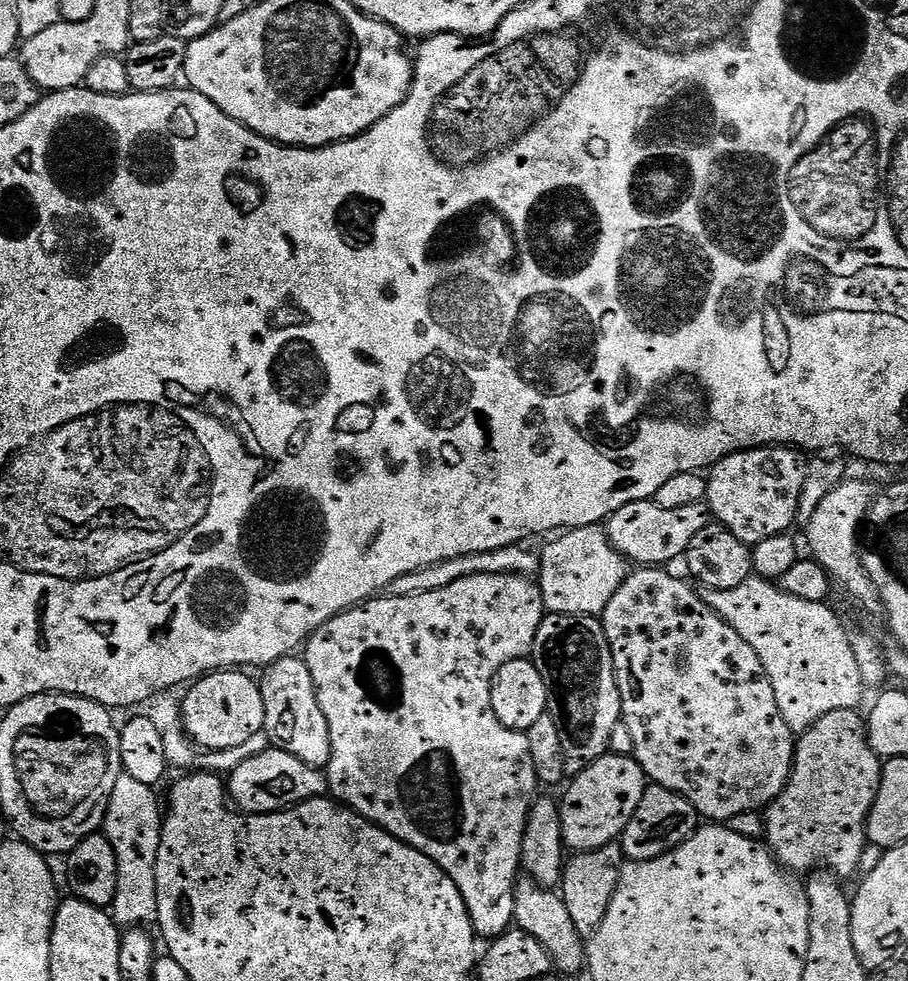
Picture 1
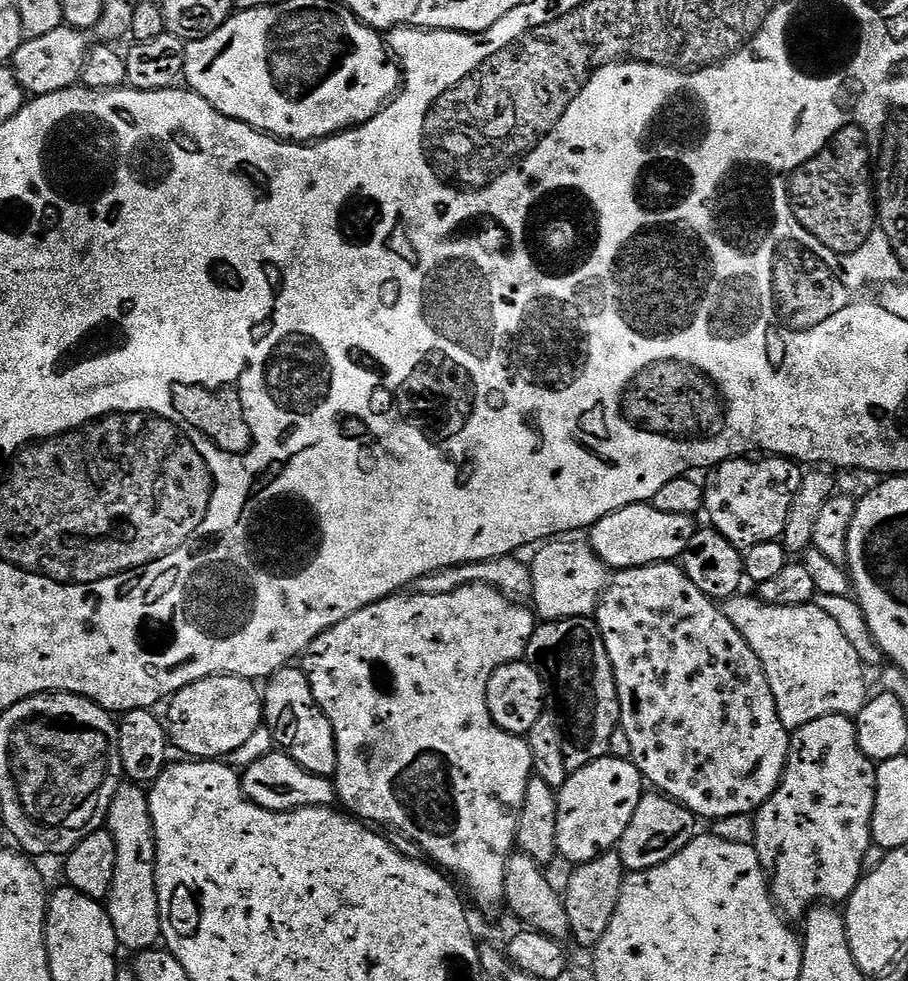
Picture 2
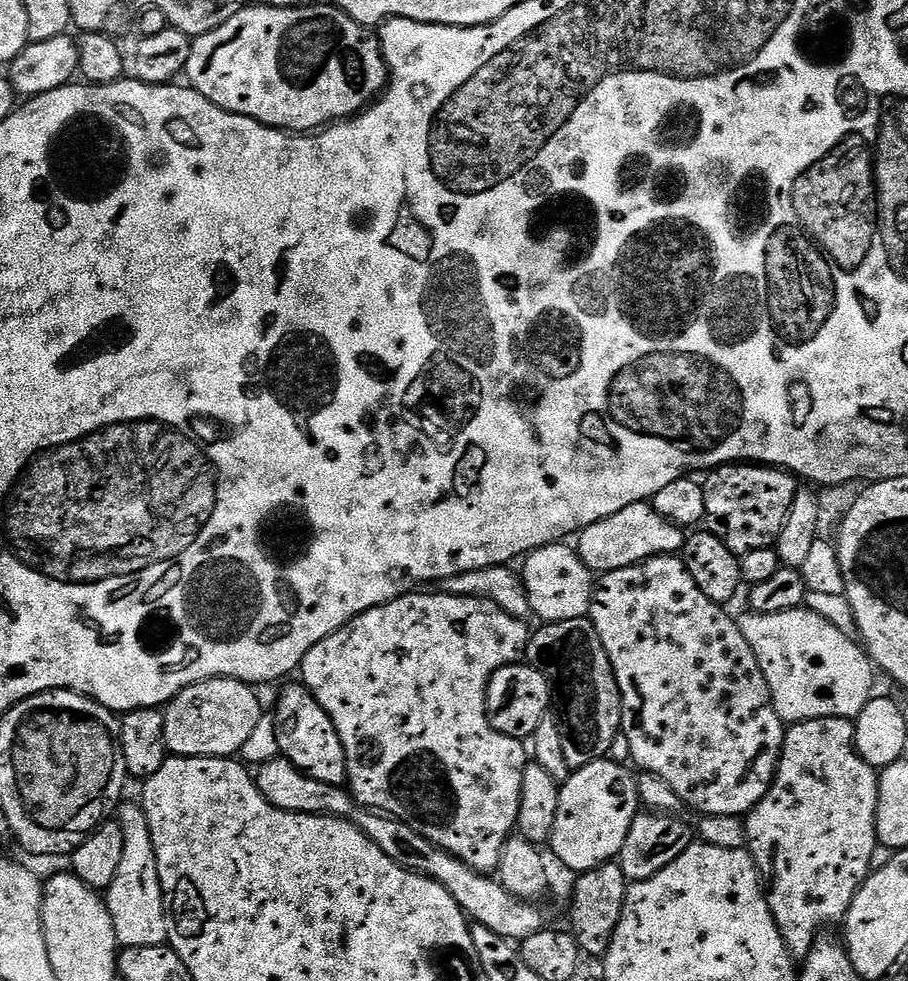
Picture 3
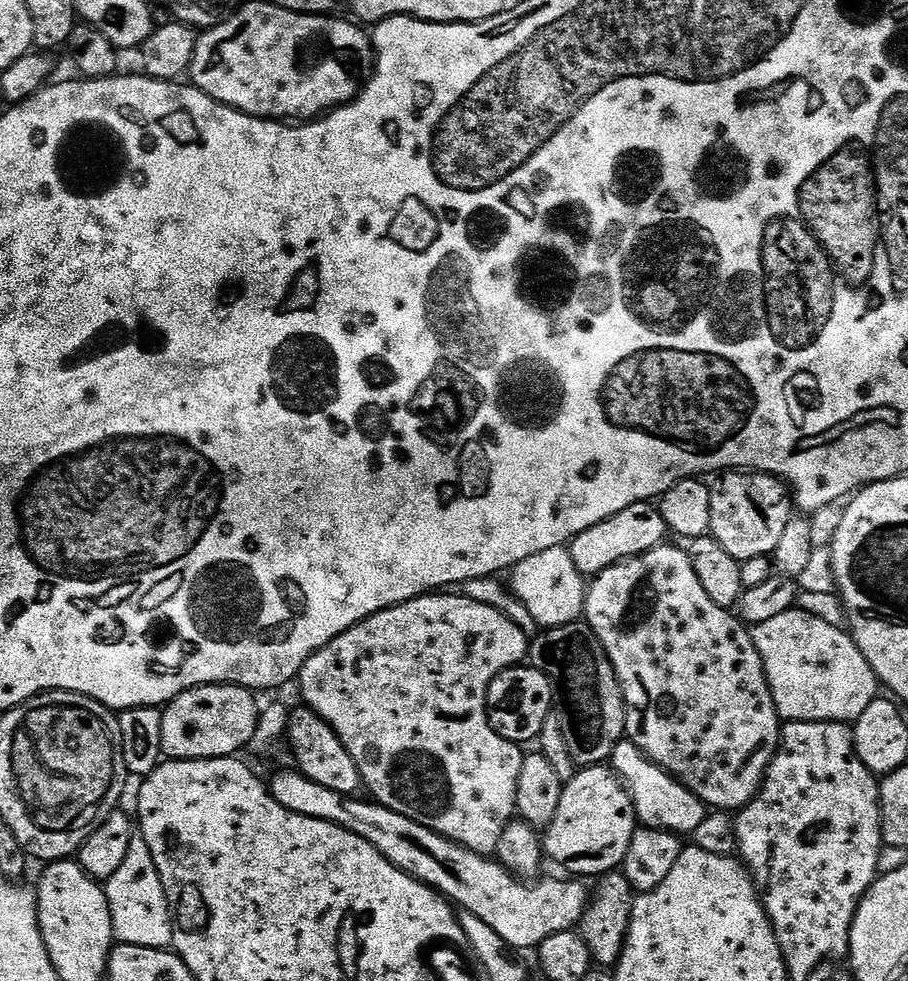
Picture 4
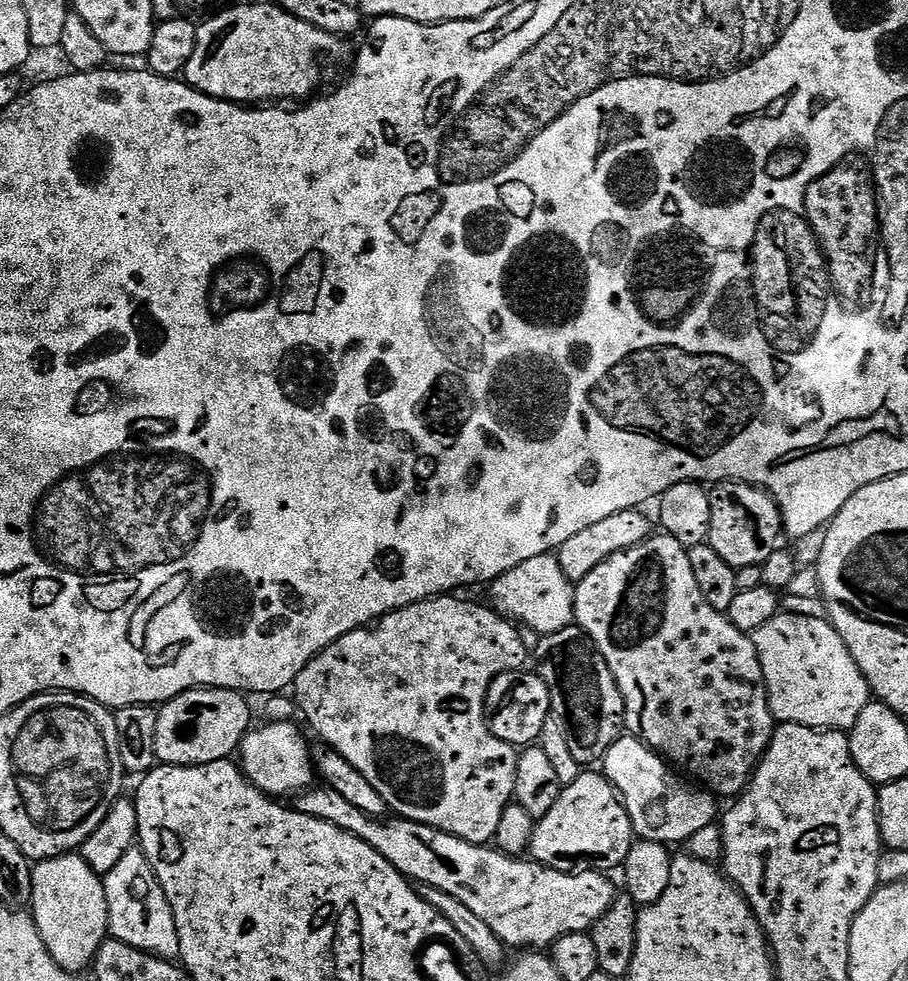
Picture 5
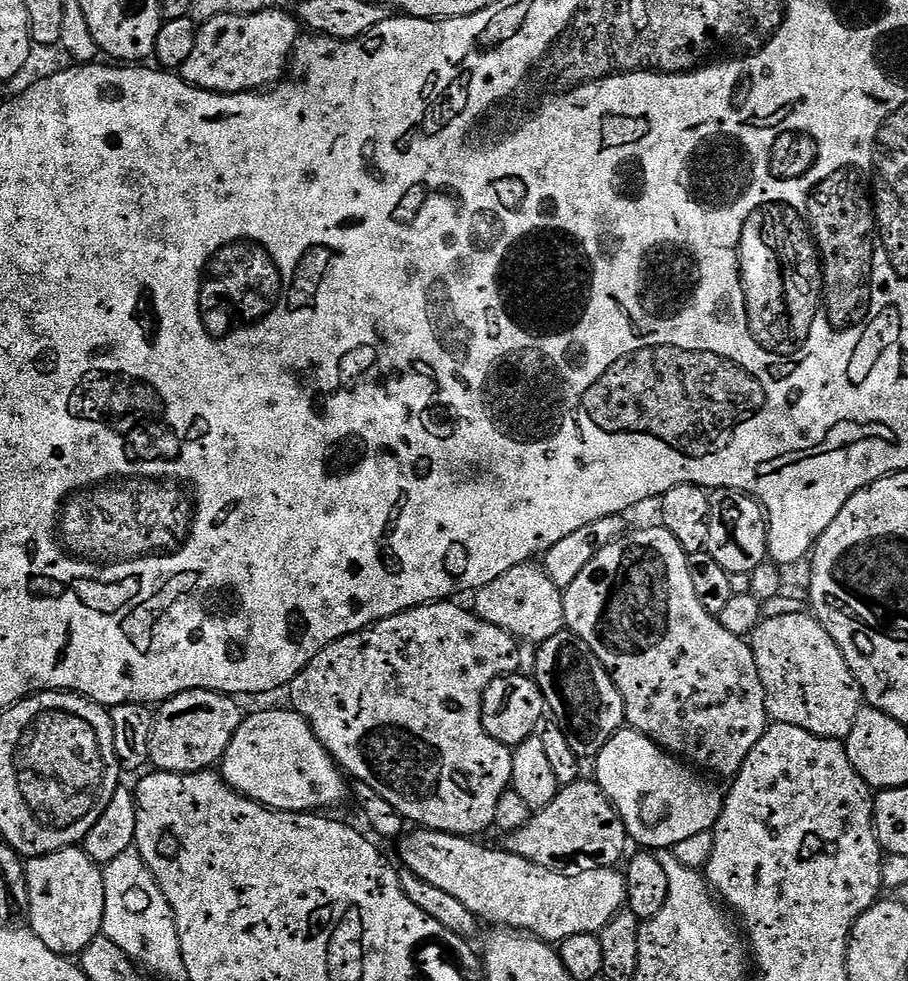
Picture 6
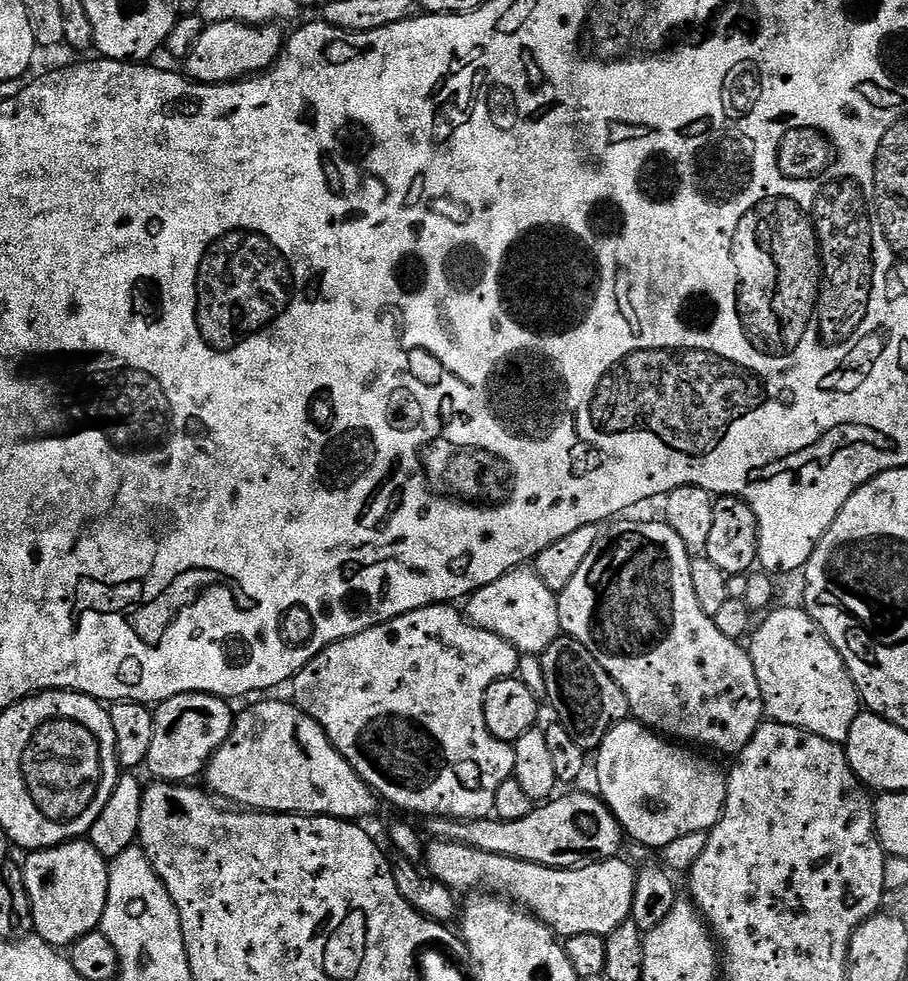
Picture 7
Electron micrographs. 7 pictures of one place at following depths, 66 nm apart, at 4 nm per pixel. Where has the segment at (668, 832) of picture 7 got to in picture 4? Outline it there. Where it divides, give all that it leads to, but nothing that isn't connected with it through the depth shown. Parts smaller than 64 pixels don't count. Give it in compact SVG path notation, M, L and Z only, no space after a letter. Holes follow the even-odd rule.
M626 738L621 740L612 752L610 767L624 781L636 811L636 819L645 828L691 834L698 830L702 818L709 814L709 809L689 788L682 786L666 770L644 757Z

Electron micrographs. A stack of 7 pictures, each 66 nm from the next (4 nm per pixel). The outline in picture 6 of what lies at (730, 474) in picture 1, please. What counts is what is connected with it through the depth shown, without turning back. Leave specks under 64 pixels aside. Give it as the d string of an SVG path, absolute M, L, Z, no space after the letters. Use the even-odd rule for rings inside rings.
M717 488L711 493L710 538L706 551L730 574L752 573L769 559L768 518L764 507L747 492Z

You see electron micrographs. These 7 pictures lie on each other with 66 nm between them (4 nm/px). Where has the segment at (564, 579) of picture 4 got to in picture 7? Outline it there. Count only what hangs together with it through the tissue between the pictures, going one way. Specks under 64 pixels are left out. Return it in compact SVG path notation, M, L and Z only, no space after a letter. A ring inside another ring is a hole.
M521 566L513 572L502 574L502 578L498 578L498 582L490 582L490 586L482 586L482 590L467 597L467 604L466 615L471 624L482 630L490 630L490 634L498 634L498 638L506 638L506 642L510 642L522 654L528 654L528 652L542 654L562 634L558 618L557 593L552 592L550 586L542 582L539 574L528 566Z

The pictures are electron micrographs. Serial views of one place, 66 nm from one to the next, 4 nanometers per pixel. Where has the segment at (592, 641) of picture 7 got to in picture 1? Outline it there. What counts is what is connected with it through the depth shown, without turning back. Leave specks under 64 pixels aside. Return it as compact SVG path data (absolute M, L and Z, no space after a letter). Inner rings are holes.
M640 566L629 571L628 577L618 586L614 598L606 606L602 617L604 633L610 642L612 661L616 671L616 681L620 691L620 715L626 730L630 730L630 742L634 742L631 755L640 763L640 769L651 783L666 786L674 794L682 794L690 806L708 822L731 822L738 814L760 812L767 809L776 795L788 784L792 773L792 756L796 752L794 729L786 726L782 710L778 710L778 698L774 698L774 686L762 666L762 658L750 650L747 642L742 642L742 634L734 630L723 618L703 600L701 593L687 579L679 580L660 566Z

